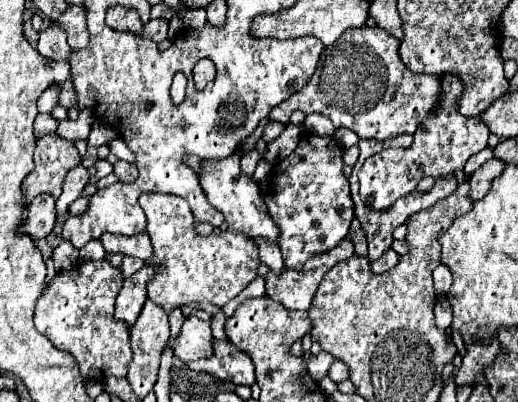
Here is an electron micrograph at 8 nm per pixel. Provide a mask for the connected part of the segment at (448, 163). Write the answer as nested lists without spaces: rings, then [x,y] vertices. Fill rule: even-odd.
[[[444,74],[440,106],[434,116],[426,118],[418,126],[412,146],[410,148],[388,148],[388,150],[376,152],[362,164],[362,168],[358,172],[360,198],[364,200],[364,204],[368,208],[388,210],[400,196],[410,194],[418,186],[420,178],[424,178],[424,176],[440,178],[440,176],[454,174],[454,170],[464,168],[466,160],[472,154],[486,148],[490,132],[478,118],[466,118],[458,112],[456,98],[460,94],[462,94],[460,78],[456,78],[452,74]]]

